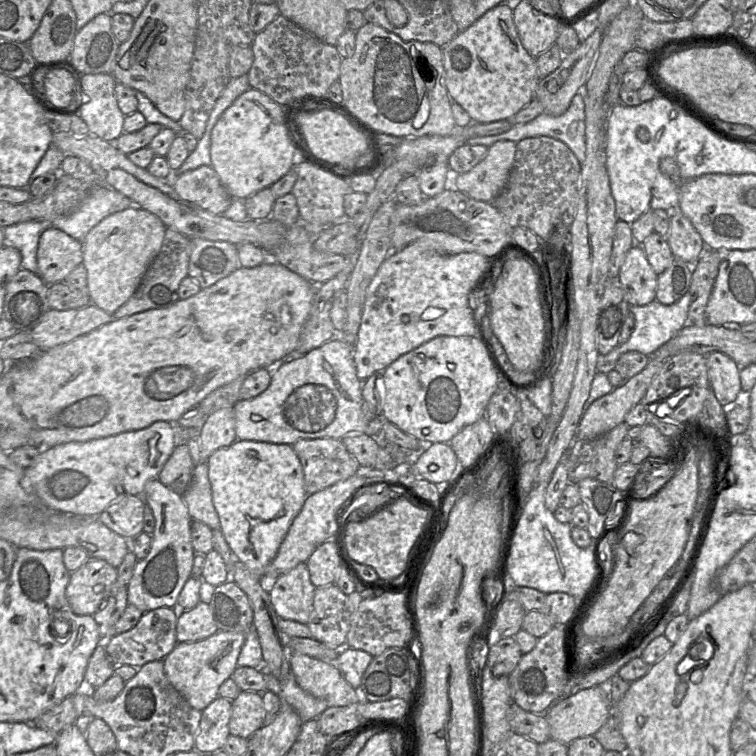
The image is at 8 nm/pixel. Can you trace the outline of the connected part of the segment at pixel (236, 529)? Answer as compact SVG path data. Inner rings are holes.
M237 439L231 445L212 453L206 463L212 501L219 517L220 530L239 560L261 579L307 497L303 468L299 458L292 446L288 444Z

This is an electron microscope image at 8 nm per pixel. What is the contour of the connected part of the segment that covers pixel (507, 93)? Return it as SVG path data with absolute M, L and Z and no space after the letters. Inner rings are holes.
M505 3L488 10L441 49L449 97L469 114L473 123L508 120L535 98L540 81L536 58L523 47L513 10Z

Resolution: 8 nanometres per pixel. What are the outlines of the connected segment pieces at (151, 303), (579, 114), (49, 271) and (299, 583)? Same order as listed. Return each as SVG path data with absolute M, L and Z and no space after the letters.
M166 228L165 237L159 253L145 272L137 290L114 312L113 318L129 317L149 309L167 308L178 301L180 283L188 276L190 254L190 239L172 228Z
M576 94L565 113L551 116L542 113L523 125L514 125L509 131L499 135L475 137L466 144L490 147L498 141L515 143L532 137L547 136L566 144L580 164L586 157L585 142L585 104L581 94Z
M49 226L40 235L37 247L38 275L47 285L63 282L83 262L83 245L63 232Z
M302 562L281 574L268 592L278 617L307 625L313 612L315 589L308 567Z

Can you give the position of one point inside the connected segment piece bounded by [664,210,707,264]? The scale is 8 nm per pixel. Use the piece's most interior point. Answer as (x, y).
(686, 243)

